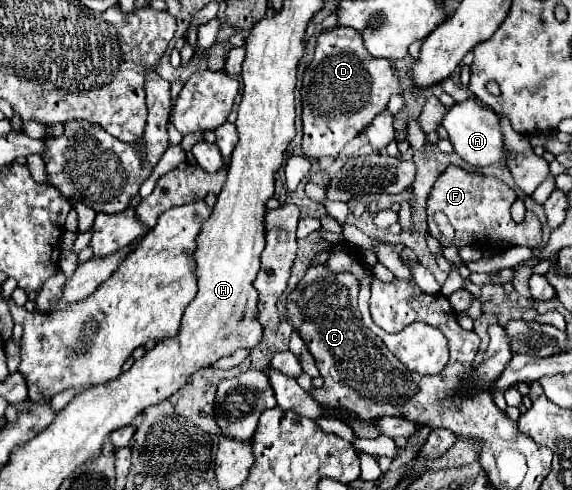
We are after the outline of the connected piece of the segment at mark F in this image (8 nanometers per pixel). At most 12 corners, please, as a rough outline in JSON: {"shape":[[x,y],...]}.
{"shape":[[448,166],[426,200],[442,248],[504,250],[542,242],[516,192],[496,176]]}

